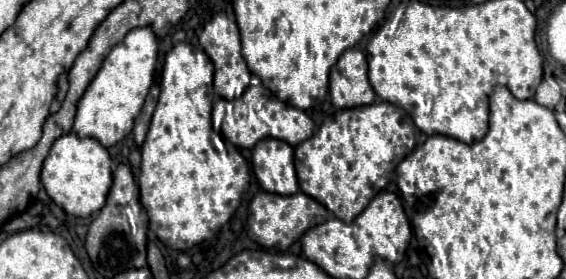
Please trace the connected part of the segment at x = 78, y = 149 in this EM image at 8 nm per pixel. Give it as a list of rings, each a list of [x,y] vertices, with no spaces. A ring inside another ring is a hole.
[[[74,132],[60,136],[42,168],[42,186],[48,196],[72,216],[90,216],[104,206],[112,186],[112,158],[94,138],[78,138]]]

